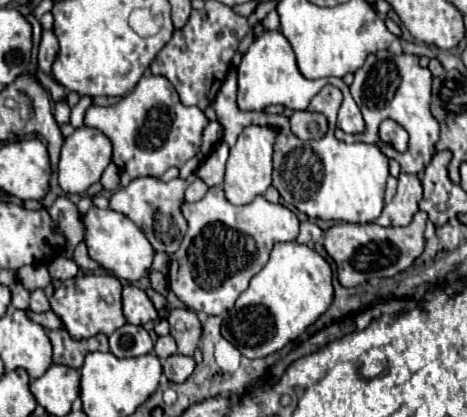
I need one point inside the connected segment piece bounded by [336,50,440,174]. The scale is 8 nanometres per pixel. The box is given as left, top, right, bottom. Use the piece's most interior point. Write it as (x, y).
(386, 86)

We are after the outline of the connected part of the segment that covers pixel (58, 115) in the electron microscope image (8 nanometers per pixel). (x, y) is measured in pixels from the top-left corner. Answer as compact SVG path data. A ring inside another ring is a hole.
M58 100L54 106L54 118L58 124L68 124L70 122L70 106L66 100Z

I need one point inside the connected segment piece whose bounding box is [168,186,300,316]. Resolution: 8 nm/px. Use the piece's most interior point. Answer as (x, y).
(225, 245)

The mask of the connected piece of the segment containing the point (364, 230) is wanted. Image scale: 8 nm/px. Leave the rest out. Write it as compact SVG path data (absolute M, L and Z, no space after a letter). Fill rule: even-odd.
M416 212L414 220L402 228L384 228L376 222L370 224L348 224L340 222L326 232L324 248L338 266L338 280L342 286L358 286L374 276L388 278L406 270L424 252L424 226L426 212Z

